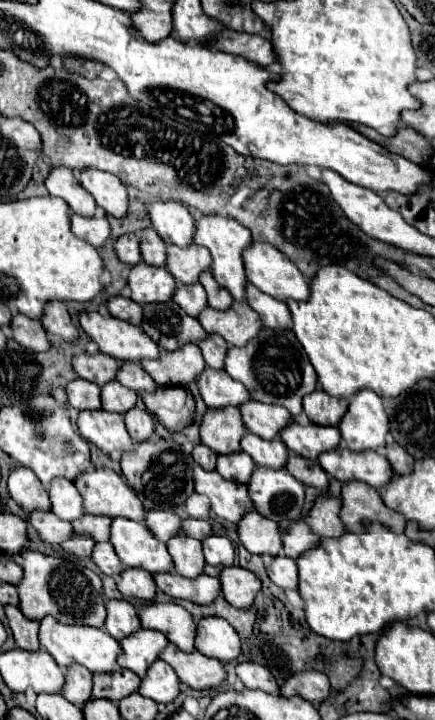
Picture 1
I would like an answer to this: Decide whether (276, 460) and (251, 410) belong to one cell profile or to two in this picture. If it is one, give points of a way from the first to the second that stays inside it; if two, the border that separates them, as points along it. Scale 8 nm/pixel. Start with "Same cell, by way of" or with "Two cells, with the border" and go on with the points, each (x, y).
Two cells, with the border (248, 432), (256, 434), (256, 436), (259, 436), (264, 440), (275, 440), (276, 438), (281, 437)

